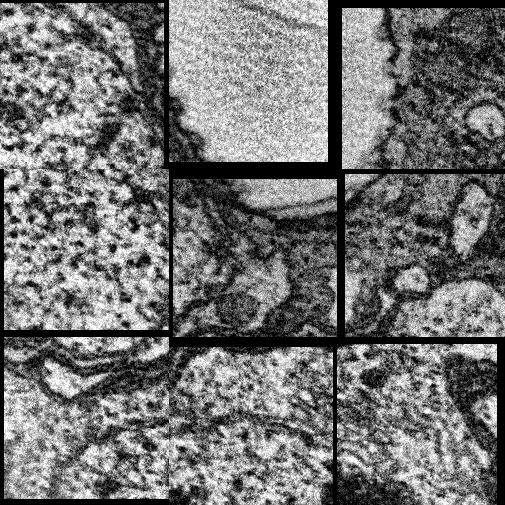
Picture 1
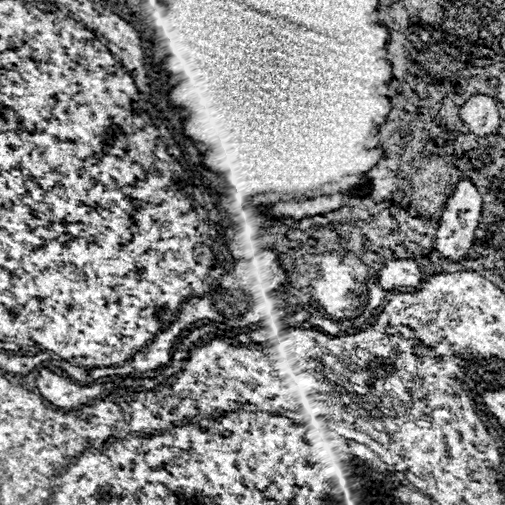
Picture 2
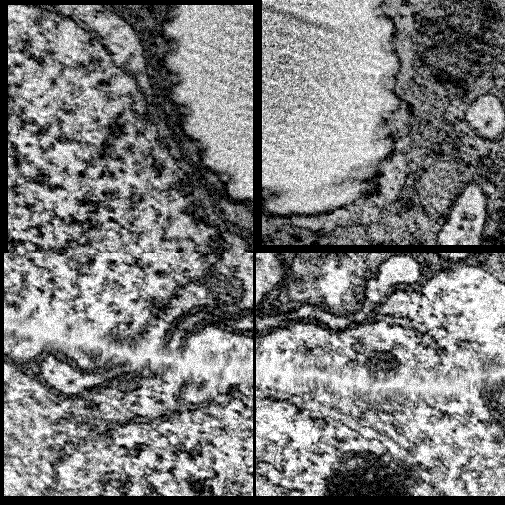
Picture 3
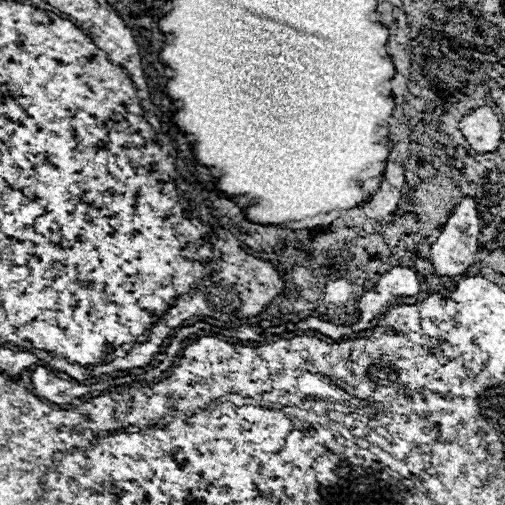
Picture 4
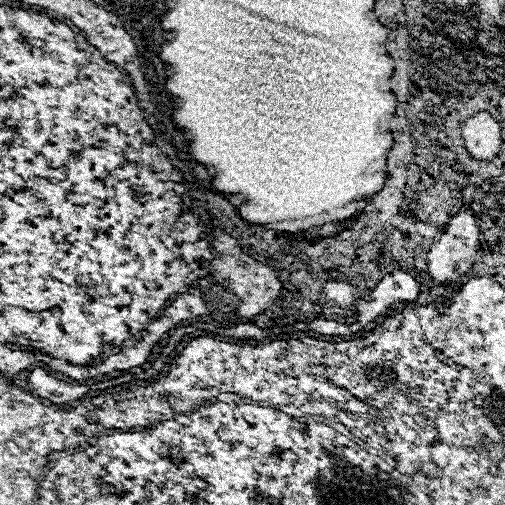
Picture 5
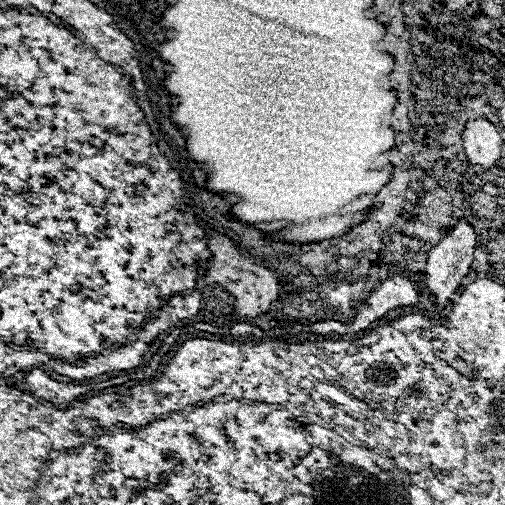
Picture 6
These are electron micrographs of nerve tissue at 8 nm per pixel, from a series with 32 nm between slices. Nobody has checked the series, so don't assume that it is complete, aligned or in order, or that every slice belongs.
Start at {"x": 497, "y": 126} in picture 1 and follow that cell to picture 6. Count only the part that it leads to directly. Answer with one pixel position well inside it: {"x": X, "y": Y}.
{"x": 482, "y": 143}

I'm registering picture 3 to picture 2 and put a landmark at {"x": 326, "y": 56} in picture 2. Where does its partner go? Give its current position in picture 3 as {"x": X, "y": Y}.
{"x": 333, "y": 52}

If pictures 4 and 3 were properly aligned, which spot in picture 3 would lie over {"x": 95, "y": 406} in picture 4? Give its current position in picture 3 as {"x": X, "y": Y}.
{"x": 102, "y": 396}

